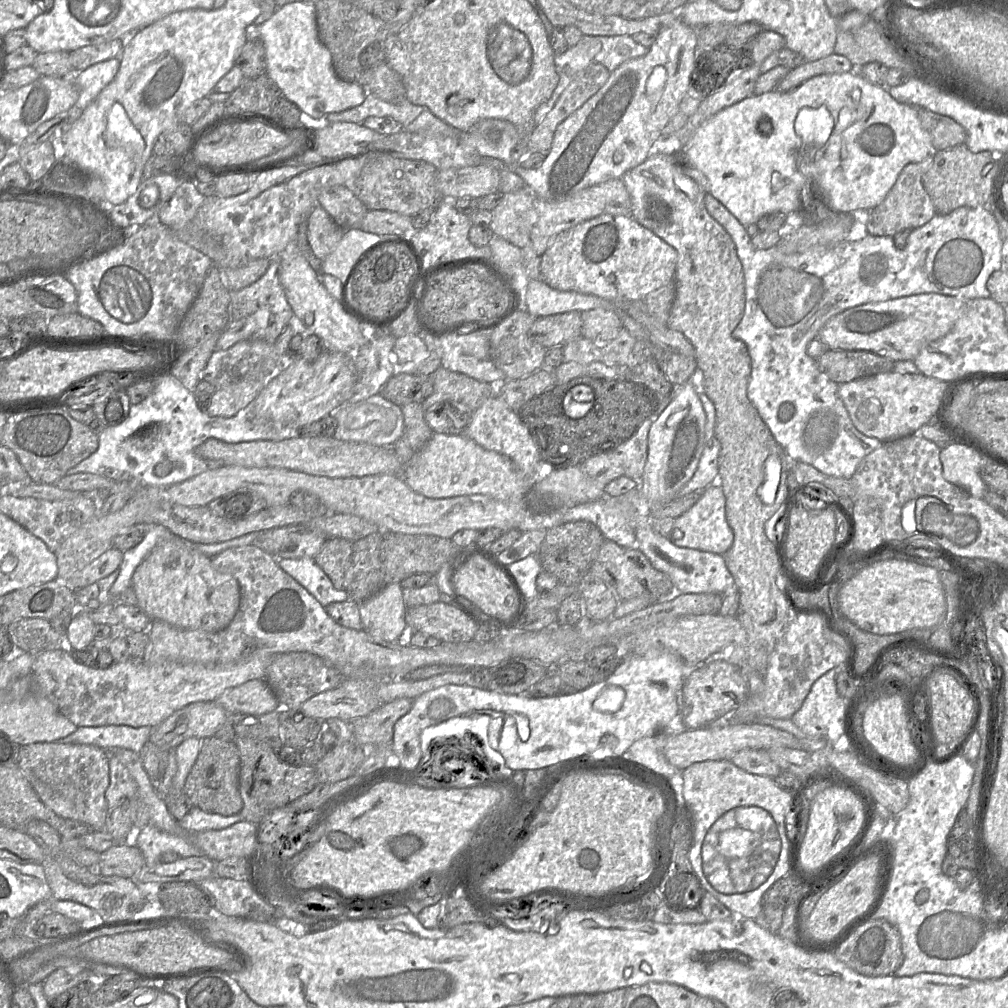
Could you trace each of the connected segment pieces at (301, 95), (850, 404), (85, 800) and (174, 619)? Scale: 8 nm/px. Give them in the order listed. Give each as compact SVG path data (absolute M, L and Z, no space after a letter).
M289 2L279 5L268 20L251 30L251 34L264 44L266 73L278 85L282 95L300 109L301 118L307 116L310 120L319 120L327 114L342 112L364 102L367 91L361 85L339 79L334 71L331 54L319 38L315 3Z
M893 371L839 384L838 395L859 432L881 441L893 441L918 434L918 429L931 423L944 389L943 381L921 373L900 374Z
M37 742L20 746L18 767L41 801L57 815L83 822L92 831L104 828L108 813L105 794L110 782L109 755L105 750L85 744Z
M179 536L160 541L133 573L137 605L151 620L162 620L180 629L225 629L239 609L240 586L234 576L216 570L211 560Z

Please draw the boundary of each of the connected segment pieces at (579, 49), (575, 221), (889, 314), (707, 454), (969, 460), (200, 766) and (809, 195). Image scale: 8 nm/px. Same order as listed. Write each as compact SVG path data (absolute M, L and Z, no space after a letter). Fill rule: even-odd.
M626 34L616 36L584 36L578 44L568 48L555 55L556 71L559 75L559 81L551 97L543 102L535 111L532 119L532 127L542 123L546 115L553 109L562 92L571 82L573 76L586 68L591 63L603 64L610 72L619 67L627 60L639 58L648 52L649 48L638 44L631 36Z
M621 179L607 182L576 192L561 202L547 202L535 197L535 208L538 214L537 223L531 230L530 245L521 249L526 255L541 257L554 239L562 232L602 214L632 216L629 194Z
M937 293L915 294L849 308L832 317L817 338L829 349L863 350L892 361L914 361L927 344L948 334L964 313L967 300Z
M698 367L688 382L693 384L706 414L705 446L697 470L679 495L685 495L696 490L704 490L709 485L718 482L717 477L719 474L720 442L716 434L716 411L712 400L706 393L703 384L703 374Z
M953 442L940 451L943 477L975 498L983 498L987 487L980 477L982 457L973 449Z
M215 736L202 739L198 757L184 785L188 807L195 806L205 812L222 816L239 814L243 807L239 790L239 773L240 755L233 742Z
M857 71L815 76L787 91L752 95L728 107L703 123L683 145L681 156L687 165L699 170L707 180L706 193L718 199L744 226L757 223L769 213L816 213L827 216L867 212L879 205L909 163L922 162L935 150L930 133L923 128L914 106L895 100L888 90L866 80Z

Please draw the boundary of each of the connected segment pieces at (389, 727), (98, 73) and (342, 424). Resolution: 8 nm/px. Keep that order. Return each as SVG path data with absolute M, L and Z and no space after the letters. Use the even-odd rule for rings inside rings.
M400 698L381 704L365 716L350 722L356 741L363 744L391 745L394 725L407 714L414 699Z
M117 58L96 63L86 70L75 72L69 78L76 85L79 97L75 106L84 110L114 79L121 61Z
M380 394L372 395L354 404L342 404L335 411L335 418L338 422L335 438L343 441L391 447L404 433L404 418L401 407Z

